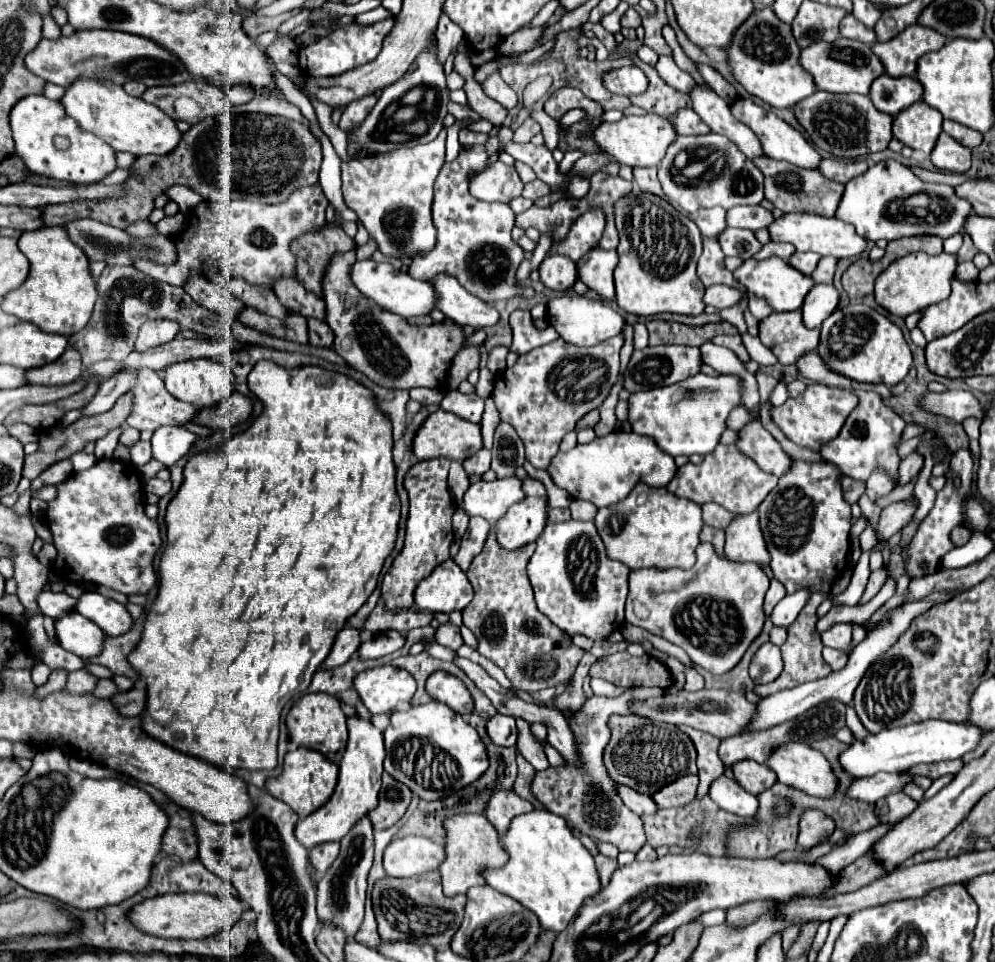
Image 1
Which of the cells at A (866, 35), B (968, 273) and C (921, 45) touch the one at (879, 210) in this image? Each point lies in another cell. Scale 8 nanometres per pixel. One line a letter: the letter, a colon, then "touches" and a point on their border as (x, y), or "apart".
A: apart
B: apart
C: apart

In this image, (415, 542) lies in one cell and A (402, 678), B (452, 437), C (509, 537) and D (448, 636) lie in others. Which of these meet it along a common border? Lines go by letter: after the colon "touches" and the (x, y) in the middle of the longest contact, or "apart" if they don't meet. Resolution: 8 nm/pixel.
A: apart
B: touches (434, 458)
C: apart
D: apart

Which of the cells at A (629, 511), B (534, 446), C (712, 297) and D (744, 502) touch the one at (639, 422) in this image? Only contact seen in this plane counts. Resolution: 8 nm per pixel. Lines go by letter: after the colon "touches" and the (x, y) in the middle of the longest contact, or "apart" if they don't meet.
A: apart
B: apart
C: apart
D: touches (712, 450)

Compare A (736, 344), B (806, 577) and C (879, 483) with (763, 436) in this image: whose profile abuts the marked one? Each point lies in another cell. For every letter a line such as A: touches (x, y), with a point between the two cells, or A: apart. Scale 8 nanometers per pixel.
A: apart
B: touches (788, 470)
C: apart

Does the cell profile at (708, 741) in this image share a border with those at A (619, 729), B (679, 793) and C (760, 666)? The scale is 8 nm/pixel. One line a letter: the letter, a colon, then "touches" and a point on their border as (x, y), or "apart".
A: touches (694, 747)
B: touches (697, 786)
C: apart

